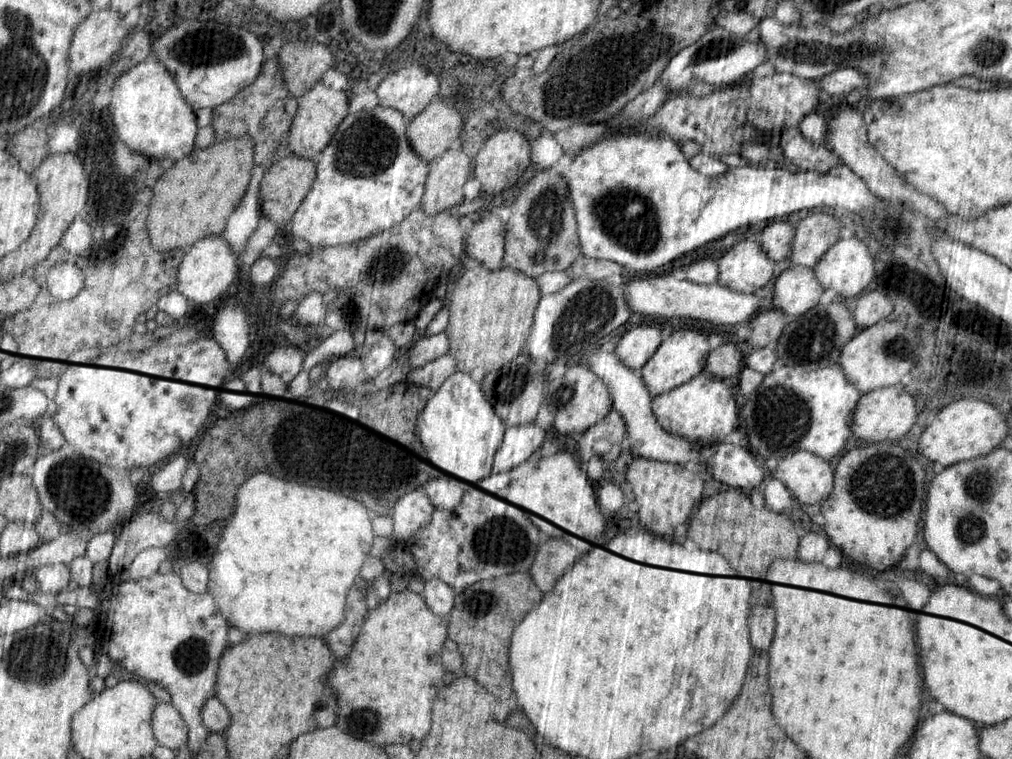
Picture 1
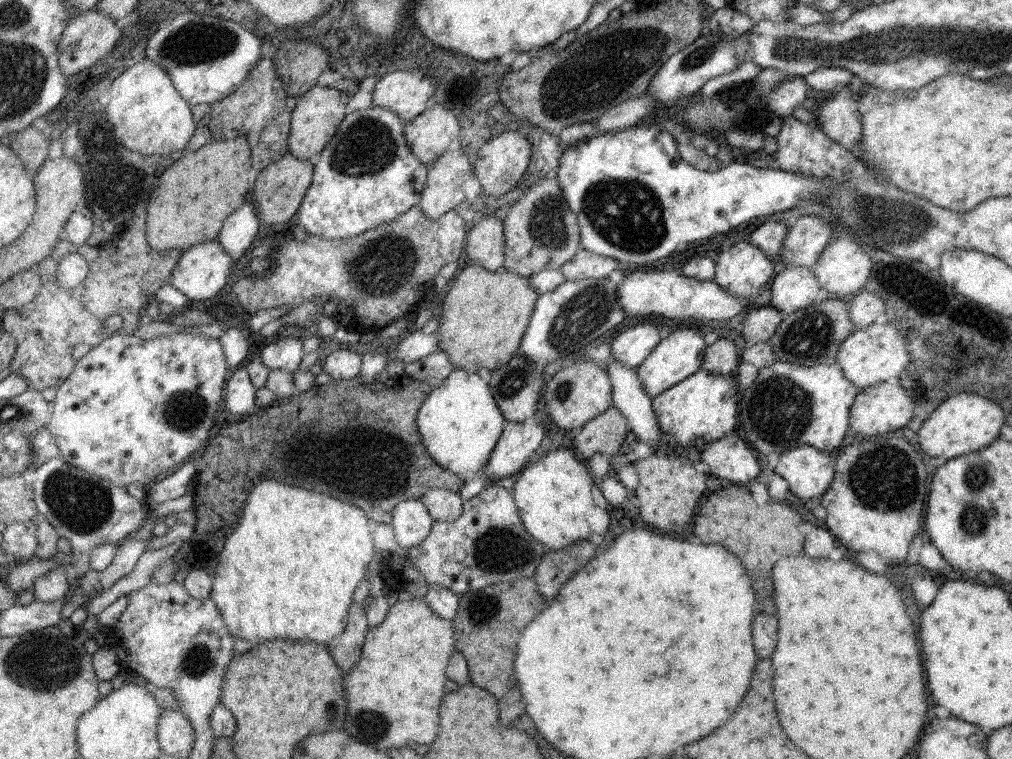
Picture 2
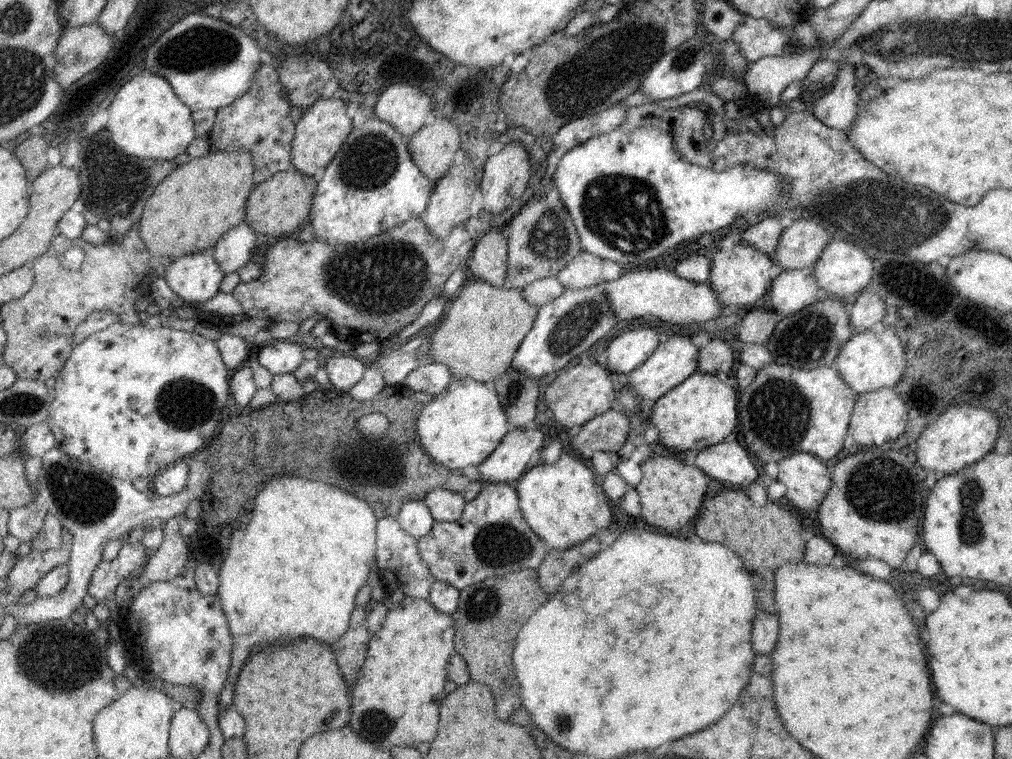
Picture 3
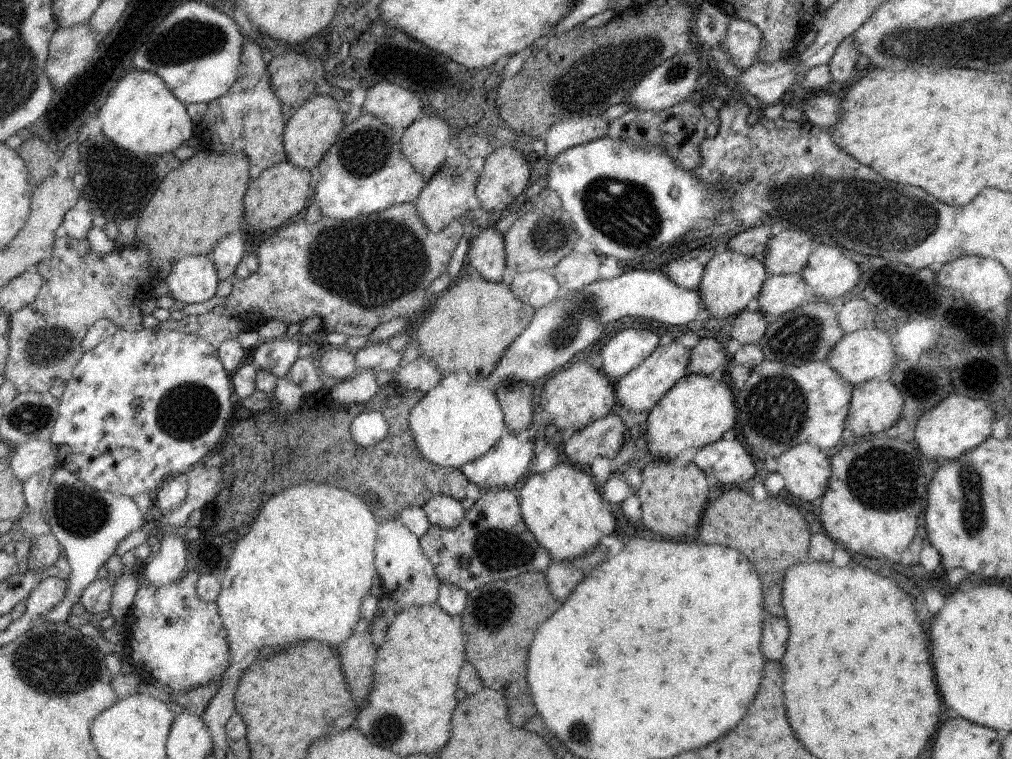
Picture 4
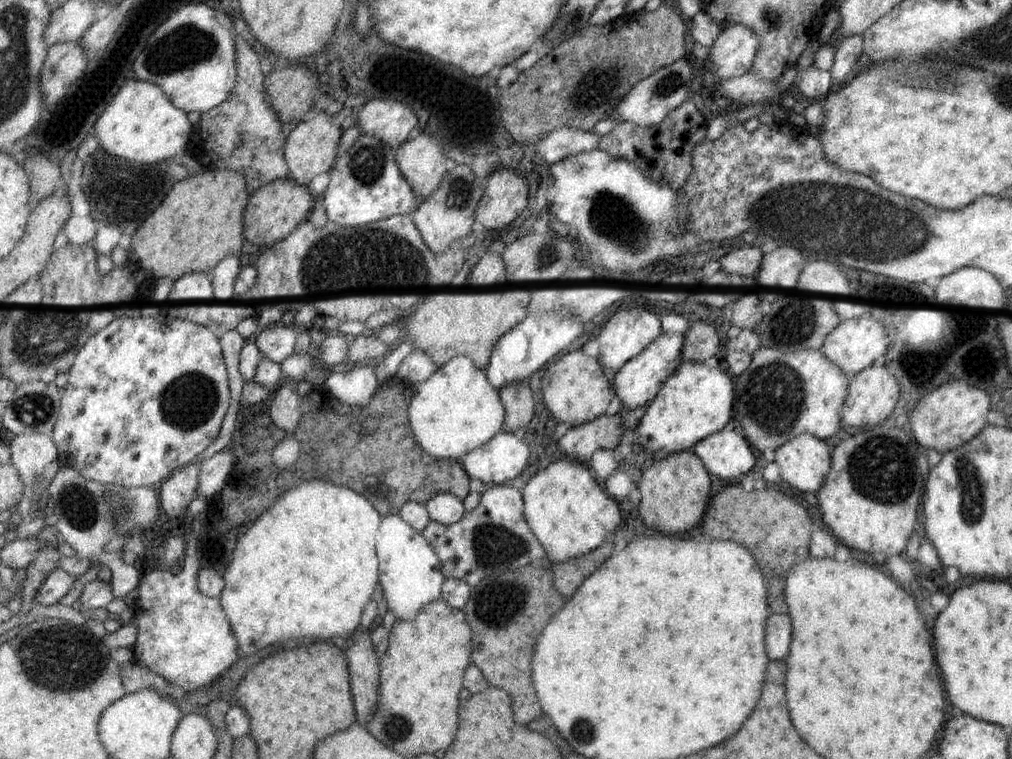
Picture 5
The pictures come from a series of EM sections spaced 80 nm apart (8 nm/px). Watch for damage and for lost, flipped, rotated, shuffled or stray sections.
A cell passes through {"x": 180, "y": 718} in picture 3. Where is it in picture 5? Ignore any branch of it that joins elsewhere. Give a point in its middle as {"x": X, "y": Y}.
{"x": 196, "y": 743}

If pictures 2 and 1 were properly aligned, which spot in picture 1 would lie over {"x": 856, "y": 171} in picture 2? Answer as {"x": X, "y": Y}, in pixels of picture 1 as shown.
{"x": 855, "y": 173}

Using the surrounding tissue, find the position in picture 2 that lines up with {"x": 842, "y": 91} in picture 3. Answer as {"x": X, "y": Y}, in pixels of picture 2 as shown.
{"x": 839, "y": 95}

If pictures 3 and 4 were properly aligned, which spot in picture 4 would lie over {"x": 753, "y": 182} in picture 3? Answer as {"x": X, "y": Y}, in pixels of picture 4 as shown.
{"x": 750, "y": 186}

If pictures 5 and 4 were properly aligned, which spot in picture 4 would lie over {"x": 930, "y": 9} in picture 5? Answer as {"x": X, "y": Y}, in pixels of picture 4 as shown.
{"x": 930, "y": 2}

